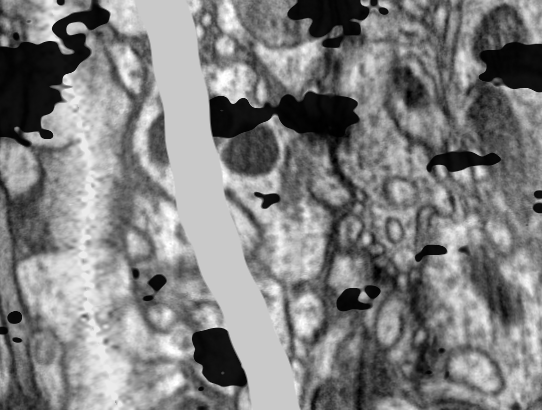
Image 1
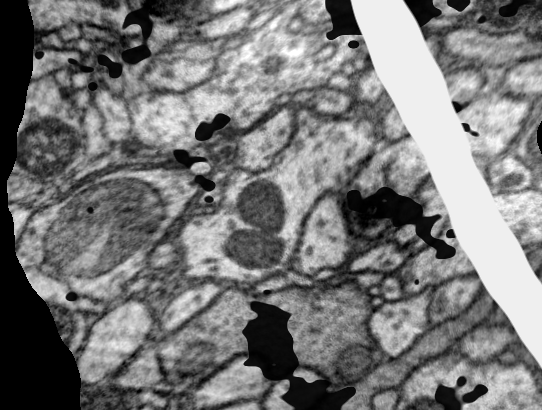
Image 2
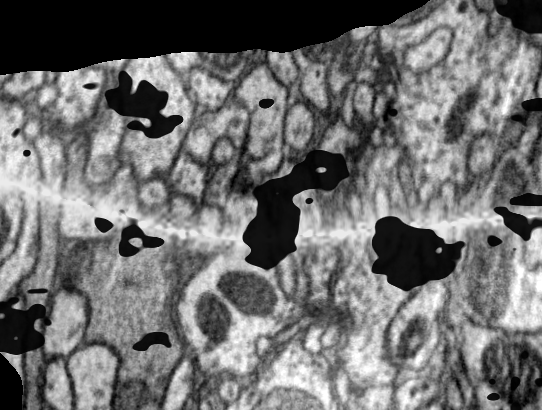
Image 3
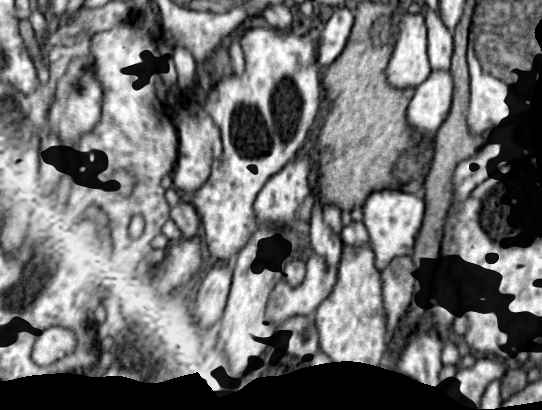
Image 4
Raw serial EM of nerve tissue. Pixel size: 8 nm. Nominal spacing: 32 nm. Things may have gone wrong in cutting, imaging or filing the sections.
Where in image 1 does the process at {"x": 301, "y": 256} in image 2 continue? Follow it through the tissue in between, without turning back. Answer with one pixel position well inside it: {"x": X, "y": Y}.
{"x": 181, "y": 242}

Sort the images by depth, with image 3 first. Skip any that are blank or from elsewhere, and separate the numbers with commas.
3, 1, 4, 2

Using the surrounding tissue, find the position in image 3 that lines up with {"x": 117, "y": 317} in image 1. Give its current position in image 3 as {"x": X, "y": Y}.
{"x": 190, "y": 157}

